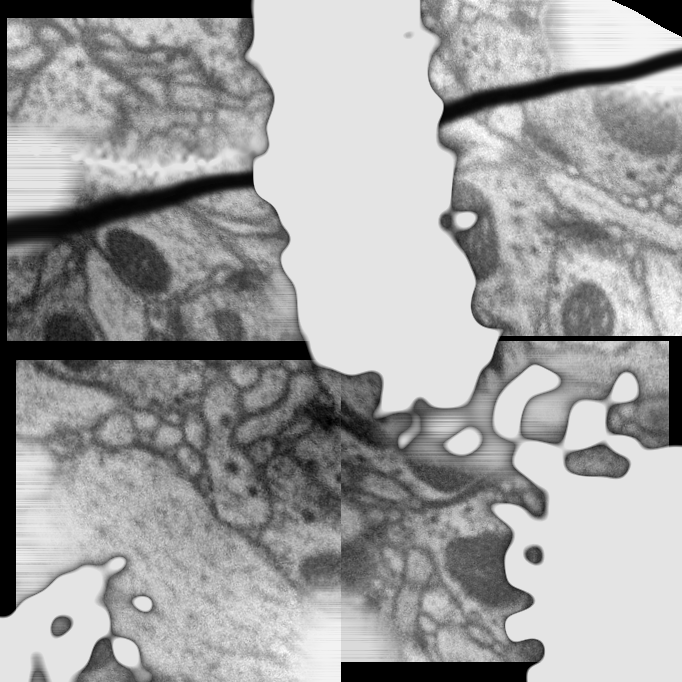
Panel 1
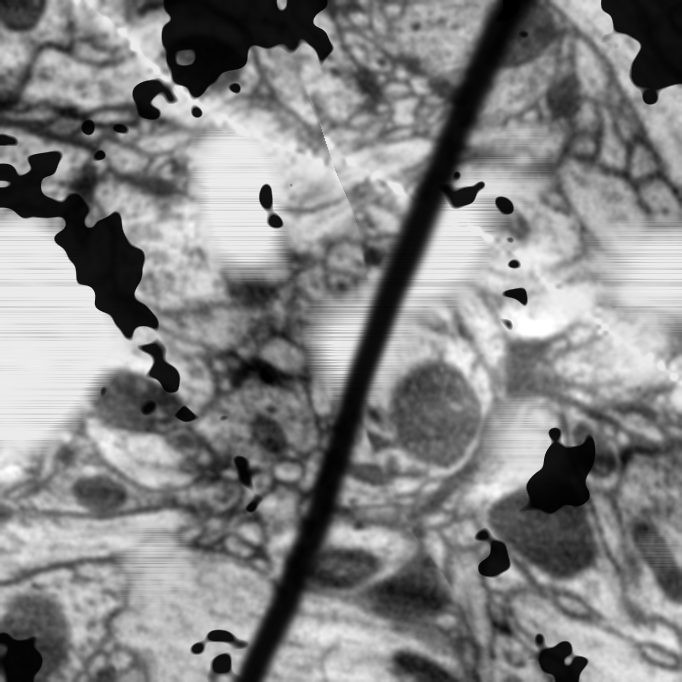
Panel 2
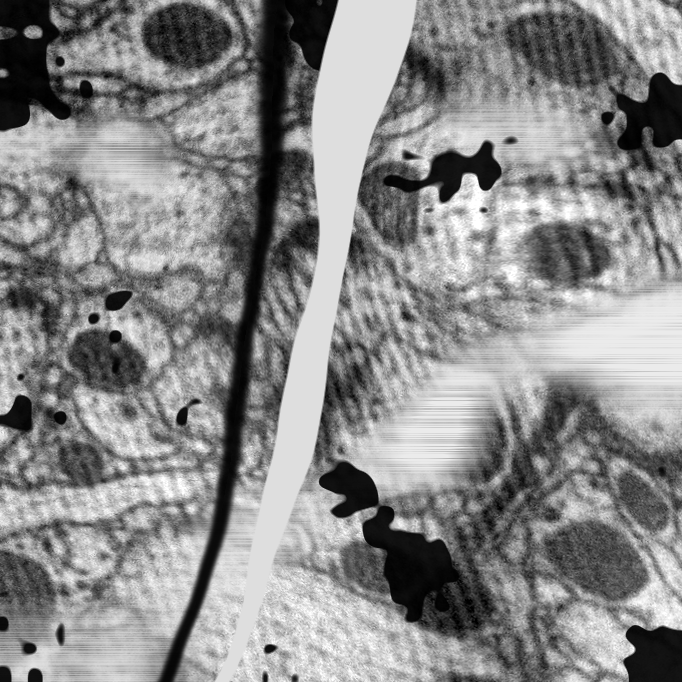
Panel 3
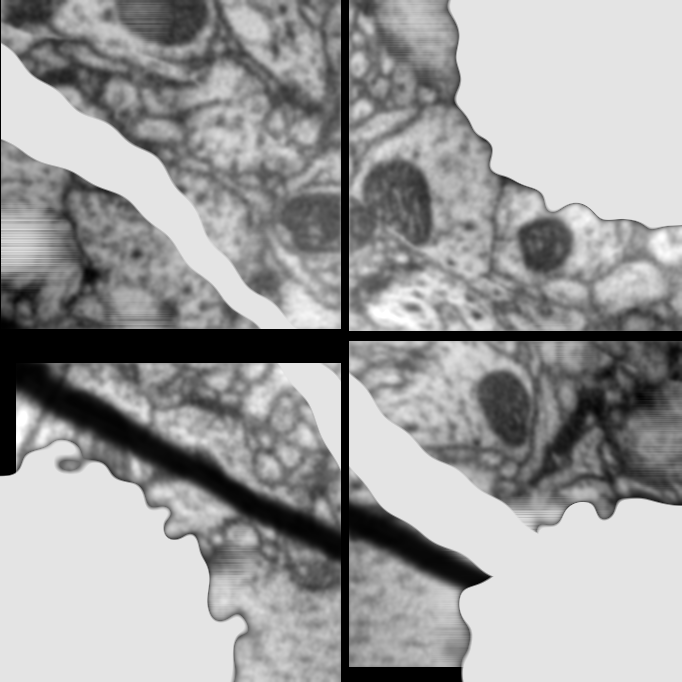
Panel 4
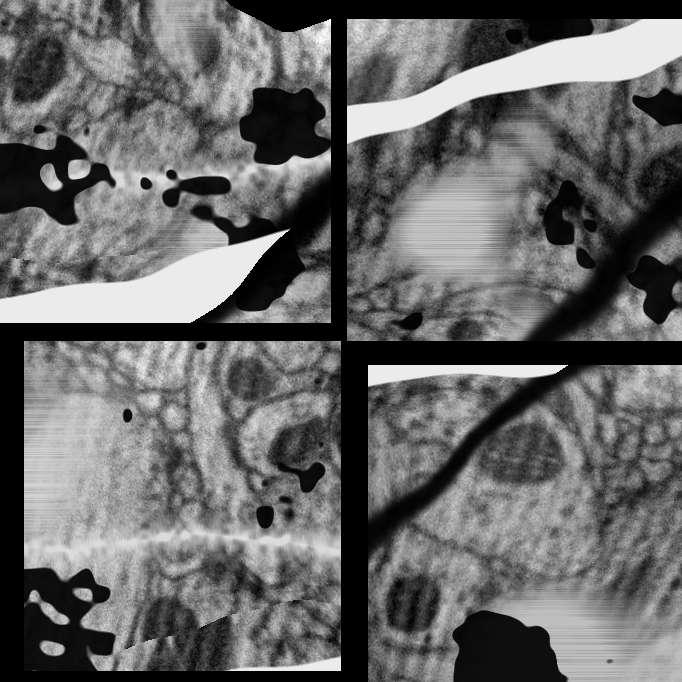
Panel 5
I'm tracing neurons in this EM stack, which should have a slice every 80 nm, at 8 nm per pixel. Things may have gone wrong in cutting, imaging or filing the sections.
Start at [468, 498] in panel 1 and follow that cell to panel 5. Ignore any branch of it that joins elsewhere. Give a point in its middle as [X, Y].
[531, 240]

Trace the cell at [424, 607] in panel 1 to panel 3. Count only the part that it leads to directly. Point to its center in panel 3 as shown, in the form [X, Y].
[549, 595]

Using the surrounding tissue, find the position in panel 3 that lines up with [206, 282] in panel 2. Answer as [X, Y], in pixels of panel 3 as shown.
[188, 239]

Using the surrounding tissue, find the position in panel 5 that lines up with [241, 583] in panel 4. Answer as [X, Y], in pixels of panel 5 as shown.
[154, 461]

